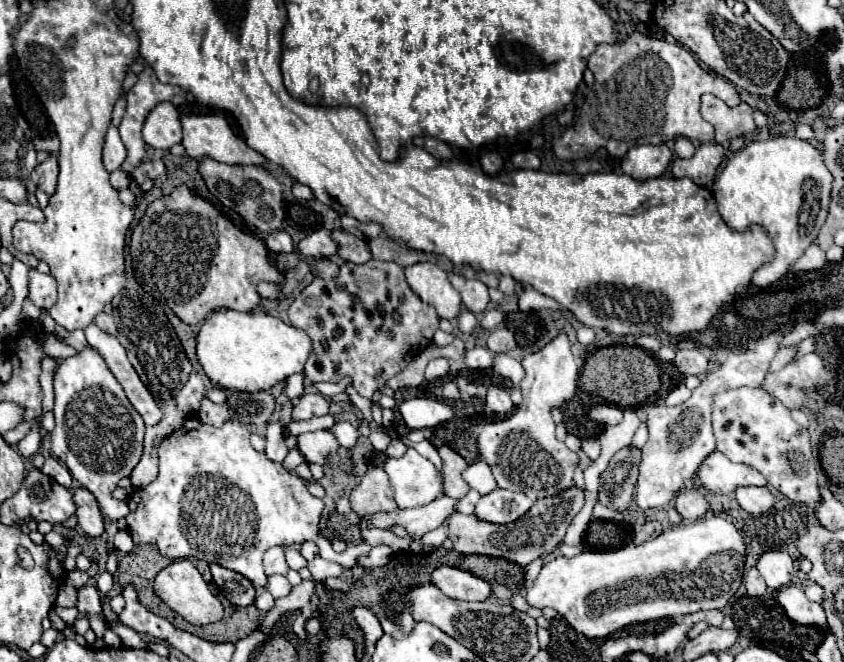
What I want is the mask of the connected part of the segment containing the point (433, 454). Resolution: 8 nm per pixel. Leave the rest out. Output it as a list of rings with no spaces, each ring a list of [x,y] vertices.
[[[405,435],[401,437],[403,441],[405,441],[405,445],[407,447],[413,447],[415,451],[419,451],[423,457],[427,457],[427,459],[431,459],[433,461],[433,465],[437,467],[437,471],[441,473],[441,459],[439,459],[439,455],[437,455],[437,449],[429,443],[429,441],[421,441],[421,443],[413,443],[413,441],[409,441]]]

